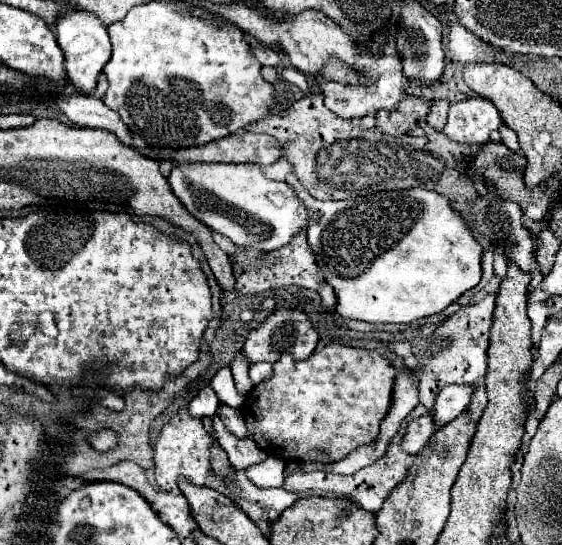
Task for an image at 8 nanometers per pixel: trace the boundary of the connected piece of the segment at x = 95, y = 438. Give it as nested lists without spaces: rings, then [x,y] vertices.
[[[101,428],[97,432],[91,432],[89,436],[89,444],[97,450],[97,452],[107,452],[117,448],[117,432],[111,428]]]

